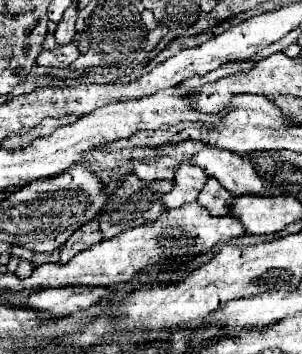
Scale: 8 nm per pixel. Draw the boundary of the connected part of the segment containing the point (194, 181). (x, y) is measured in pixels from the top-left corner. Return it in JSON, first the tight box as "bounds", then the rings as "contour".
{"bounds":[162,162,208,210],"contour":[[[182,162],[180,166],[176,166],[176,174],[172,180],[174,188],[170,192],[162,194],[164,208],[172,210],[172,208],[180,208],[188,202],[194,202],[198,192],[202,190],[206,178],[208,178],[208,174],[198,166],[192,166],[188,162]]]}

